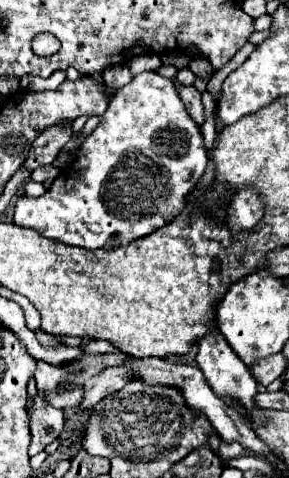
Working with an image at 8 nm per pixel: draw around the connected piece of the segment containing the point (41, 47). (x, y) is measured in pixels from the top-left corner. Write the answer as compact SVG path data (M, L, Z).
M41 33L33 39L31 46L37 56L42 56L54 54L61 43L51 33Z

